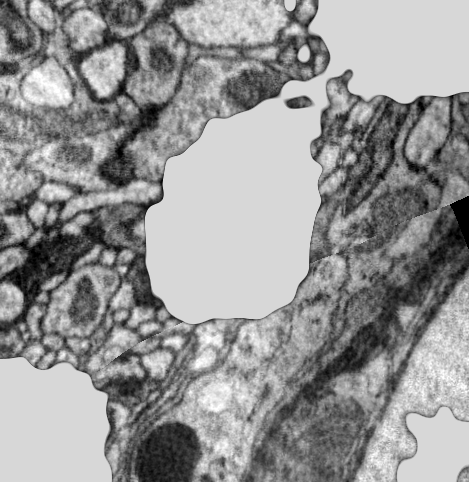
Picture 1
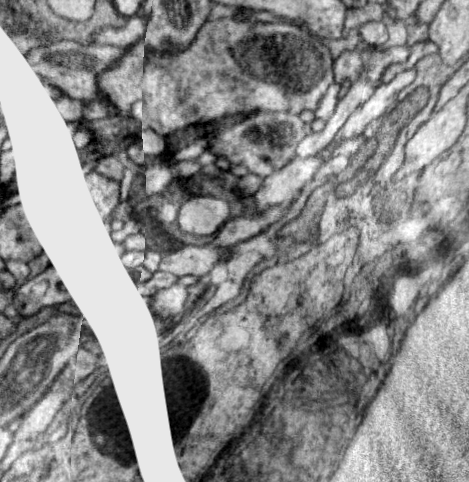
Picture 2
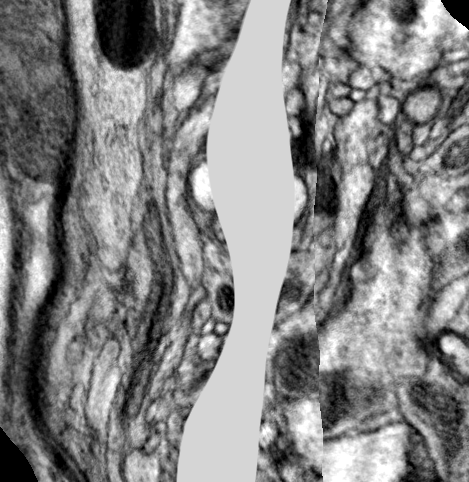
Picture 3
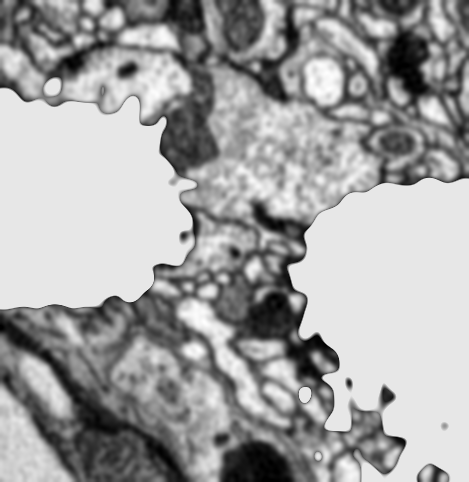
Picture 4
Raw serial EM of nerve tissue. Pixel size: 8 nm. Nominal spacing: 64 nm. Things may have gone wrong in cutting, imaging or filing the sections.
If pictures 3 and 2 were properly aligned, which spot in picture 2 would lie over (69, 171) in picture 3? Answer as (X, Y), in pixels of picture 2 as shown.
(325, 337)

